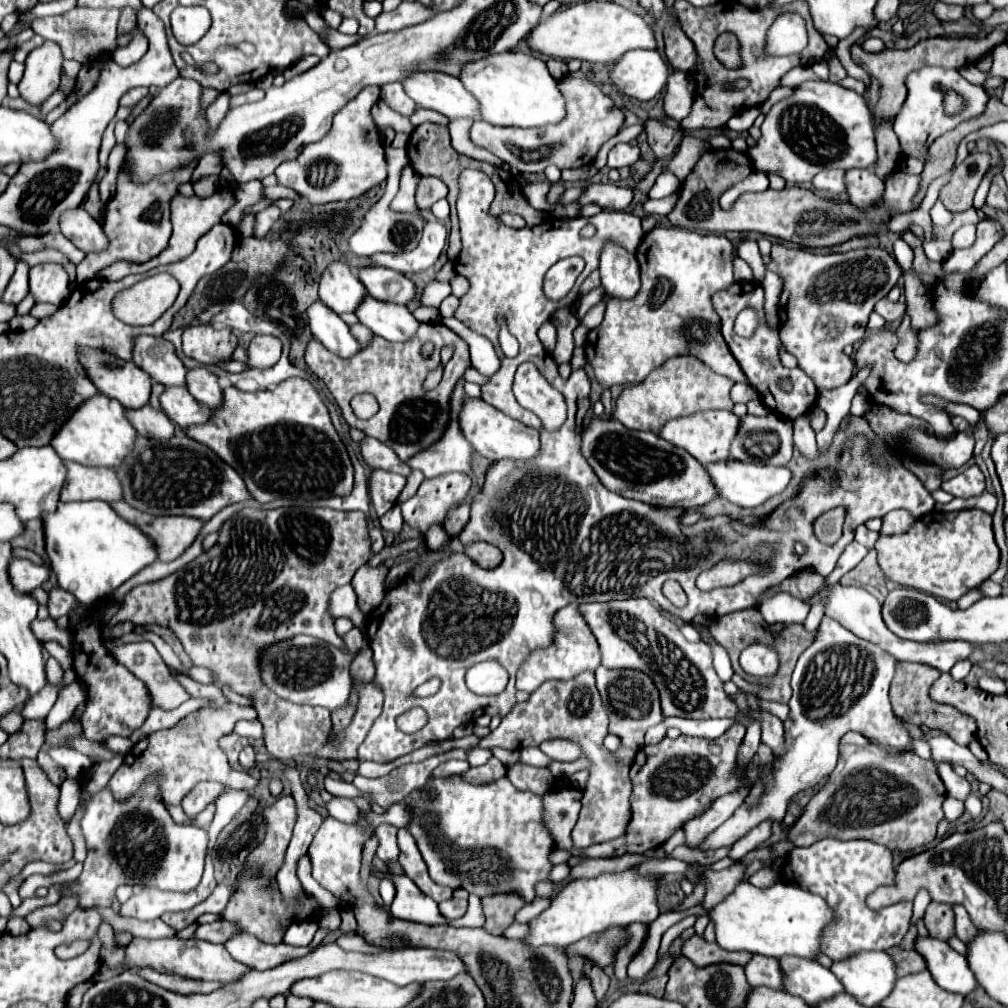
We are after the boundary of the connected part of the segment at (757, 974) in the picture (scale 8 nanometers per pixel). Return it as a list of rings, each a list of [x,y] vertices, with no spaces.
[[[753,954],[753,958],[745,964],[745,974],[749,986],[767,986],[767,988],[783,988],[783,974],[779,968],[779,960],[771,956]]]

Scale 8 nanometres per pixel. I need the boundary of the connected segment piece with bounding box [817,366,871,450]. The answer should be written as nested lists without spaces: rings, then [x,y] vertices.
[[[866,366],[858,371],[857,376],[851,378],[845,386],[839,386],[835,390],[825,390],[825,392],[817,394],[817,406],[827,412],[827,424],[825,424],[825,428],[821,432],[817,432],[817,444],[819,444],[821,450],[831,442],[831,438],[833,438],[835,430],[839,428],[843,416],[851,408],[851,400],[853,400],[855,392],[857,392],[859,382],[865,381],[870,370],[871,367]]]

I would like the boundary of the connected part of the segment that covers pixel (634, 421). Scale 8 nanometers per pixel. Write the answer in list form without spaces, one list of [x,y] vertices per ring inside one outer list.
[[[675,356],[655,368],[643,382],[625,388],[615,402],[613,418],[627,428],[657,432],[657,426],[663,426],[663,422],[671,418],[681,418],[699,410],[731,410],[733,402],[729,390],[733,384],[731,378],[715,374],[695,356]]]

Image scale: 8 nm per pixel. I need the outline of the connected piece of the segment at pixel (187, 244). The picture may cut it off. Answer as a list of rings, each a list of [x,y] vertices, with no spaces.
[[[221,186],[217,188],[215,194],[207,196],[207,198],[199,198],[199,196],[183,196],[183,194],[175,194],[175,198],[171,198],[171,224],[173,224],[173,234],[171,234],[171,240],[169,240],[169,246],[157,254],[155,258],[143,262],[143,264],[137,264],[137,262],[127,262],[127,260],[121,260],[121,262],[115,262],[111,264],[109,268],[105,270],[99,270],[99,278],[103,280],[121,280],[129,274],[141,274],[141,272],[149,272],[151,268],[159,266],[159,264],[171,264],[171,262],[179,262],[181,258],[189,256],[193,250],[195,250],[195,242],[199,240],[199,236],[203,236],[207,230],[211,230],[215,224],[221,222],[221,216],[235,204],[235,194],[231,190],[223,190]]]

